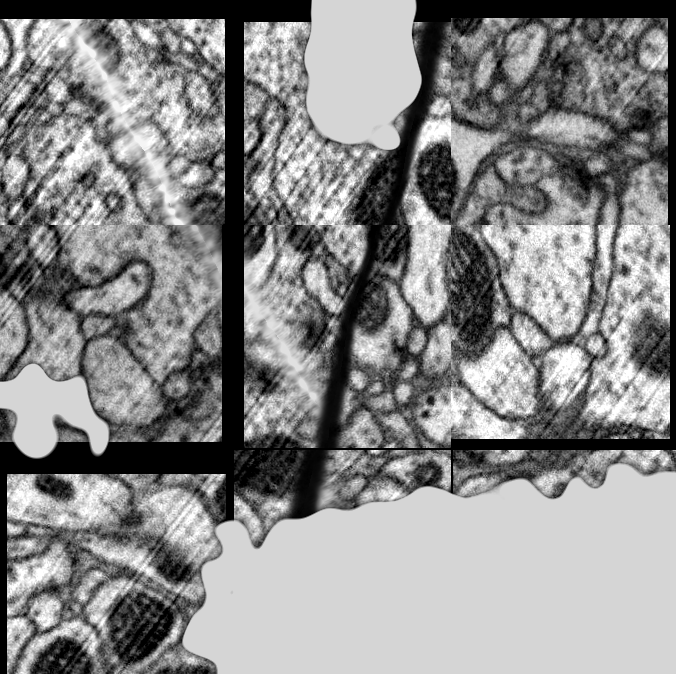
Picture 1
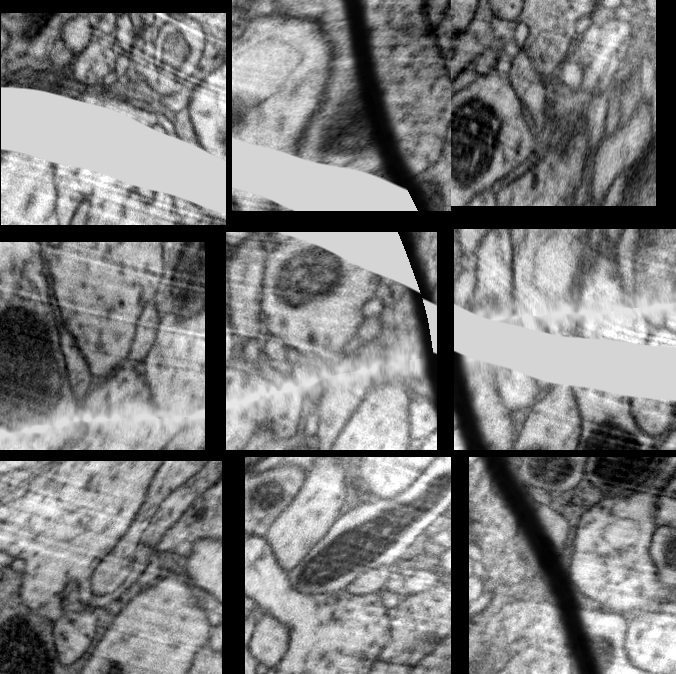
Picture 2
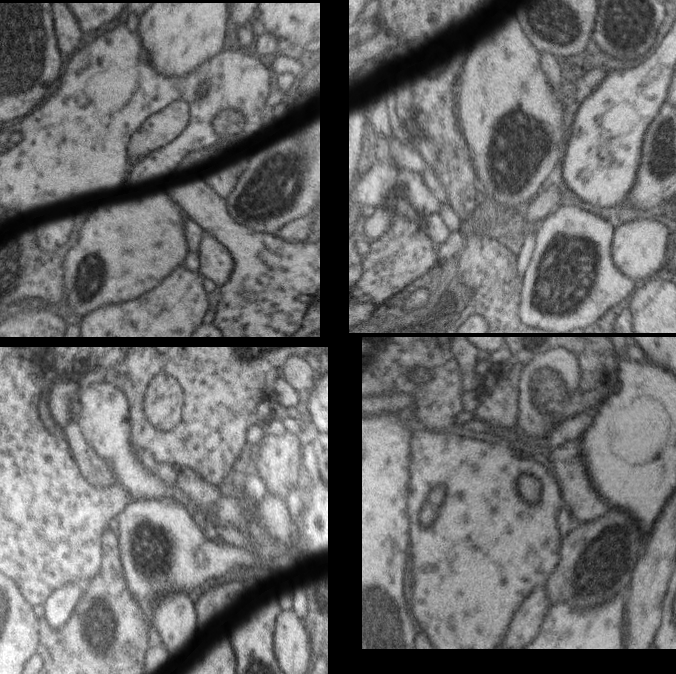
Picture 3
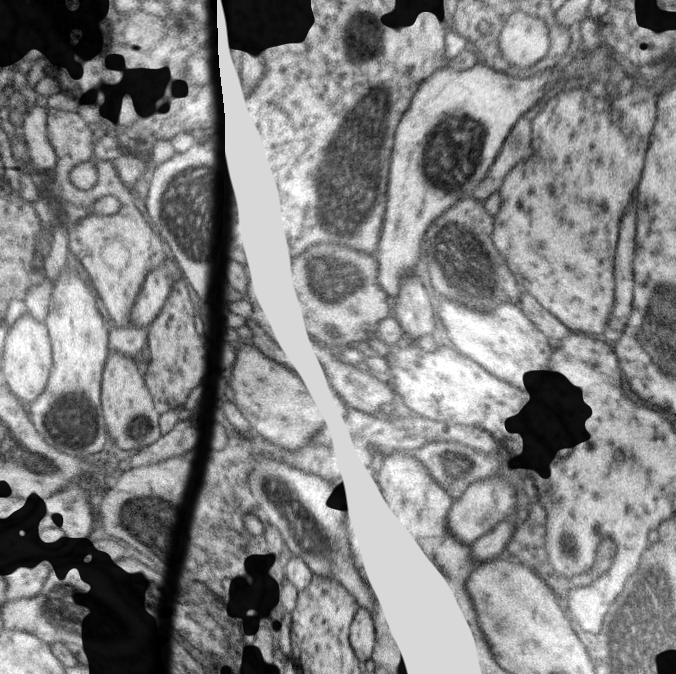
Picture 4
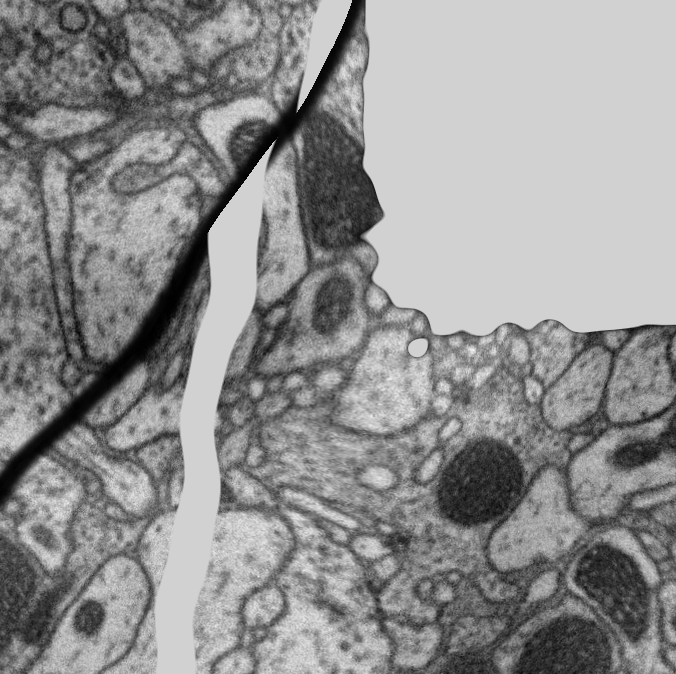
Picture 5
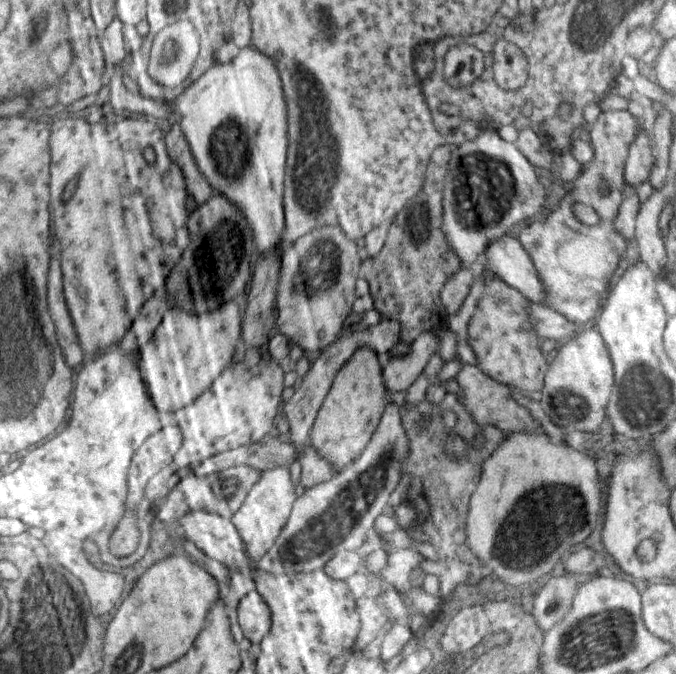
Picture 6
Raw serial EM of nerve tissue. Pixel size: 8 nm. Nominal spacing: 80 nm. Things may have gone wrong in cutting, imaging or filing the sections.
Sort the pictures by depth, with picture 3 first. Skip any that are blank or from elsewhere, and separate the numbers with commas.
3, 2, 6, 4, 1, 5

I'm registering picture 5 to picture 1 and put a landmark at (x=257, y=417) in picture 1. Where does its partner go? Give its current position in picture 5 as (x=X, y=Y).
(x=491, y=427)

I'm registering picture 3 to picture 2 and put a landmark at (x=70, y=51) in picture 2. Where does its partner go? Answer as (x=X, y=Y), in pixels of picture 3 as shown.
(x=403, y=391)

